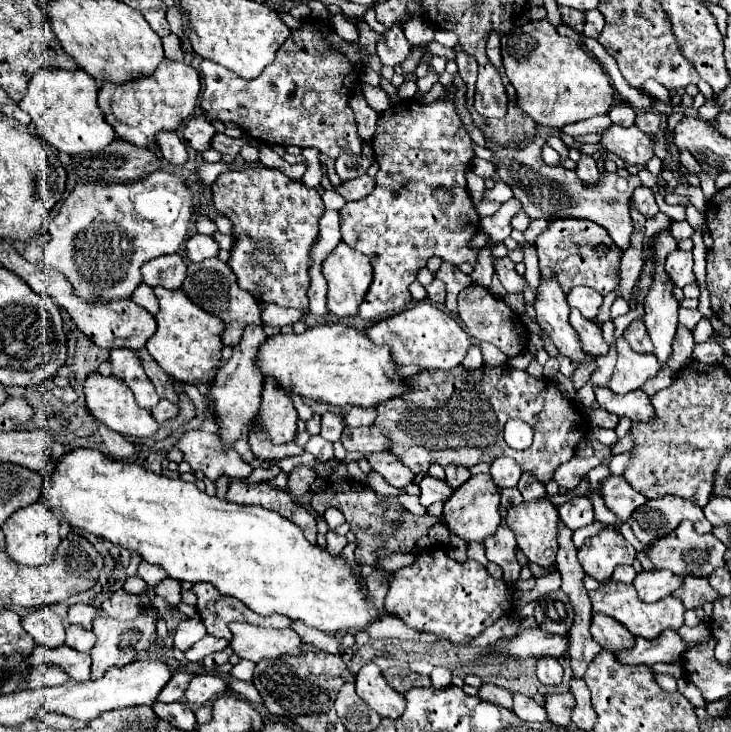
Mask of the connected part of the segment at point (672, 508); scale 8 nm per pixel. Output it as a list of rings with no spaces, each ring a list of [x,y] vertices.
[[[672,495],[650,499],[646,505],[640,505],[636,513],[632,513],[630,525],[644,545],[652,545],[656,539],[670,535],[684,520],[692,521],[700,534],[712,531],[712,524],[698,505]]]

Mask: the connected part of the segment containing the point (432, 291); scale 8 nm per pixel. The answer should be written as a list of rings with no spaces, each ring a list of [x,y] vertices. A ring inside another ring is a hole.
[[[434,279],[432,283],[428,283],[428,285],[426,285],[426,291],[428,291],[428,299],[430,299],[432,303],[438,303],[438,305],[444,303],[446,285],[444,285],[440,279]]]

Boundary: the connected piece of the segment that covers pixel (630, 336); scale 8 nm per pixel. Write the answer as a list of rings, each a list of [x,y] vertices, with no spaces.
[[[632,321],[626,331],[624,331],[624,339],[630,343],[630,347],[638,353],[652,353],[654,351],[654,345],[648,337],[648,329],[644,325],[644,321]]]

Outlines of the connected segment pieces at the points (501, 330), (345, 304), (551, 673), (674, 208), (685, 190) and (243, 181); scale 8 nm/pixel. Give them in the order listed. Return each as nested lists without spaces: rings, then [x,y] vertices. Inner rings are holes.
[[[470,285],[460,291],[458,295],[458,315],[464,321],[468,333],[476,341],[488,341],[496,345],[500,351],[504,351],[508,357],[516,357],[524,347],[522,339],[516,335],[518,317],[512,313],[512,309],[498,297],[494,297],[486,287],[482,285]]]
[[[338,243],[338,247],[330,253],[330,257],[324,261],[324,277],[328,281],[328,309],[330,313],[338,315],[338,317],[350,317],[358,313],[360,303],[364,301],[368,287],[372,285],[374,273],[372,273],[372,265],[370,259],[364,257],[360,251],[352,249],[346,243]]]
[[[544,657],[538,661],[538,679],[540,683],[544,685],[552,685],[552,687],[558,687],[562,683],[562,667],[556,659],[552,657]]]
[[[655,193],[655,199],[657,204],[660,206],[660,211],[666,214],[674,221],[683,221],[686,220],[685,208],[680,205],[669,205],[665,202],[663,196],[659,193]]]
[[[679,183],[675,189],[674,194],[685,196],[689,202],[701,211],[706,210],[707,200],[705,199],[702,189],[697,186],[685,186]]]
[[[278,169],[228,171],[214,185],[214,207],[234,223],[236,245],[228,265],[238,277],[238,285],[250,291],[260,303],[300,307],[308,313],[308,245],[316,241],[316,225],[324,213],[316,189],[286,177]]]

